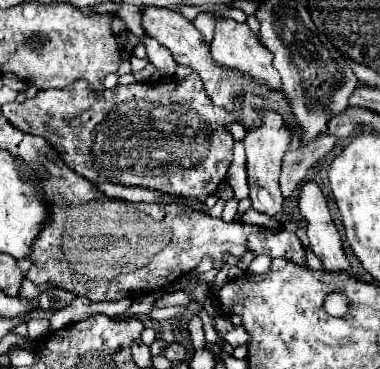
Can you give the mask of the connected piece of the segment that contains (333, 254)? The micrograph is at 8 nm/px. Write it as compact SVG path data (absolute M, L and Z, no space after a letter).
M306 181L300 187L298 209L308 223L306 235L310 249L320 257L326 271L348 271L350 263L344 255L340 233L330 217L326 197L322 195L316 181Z

